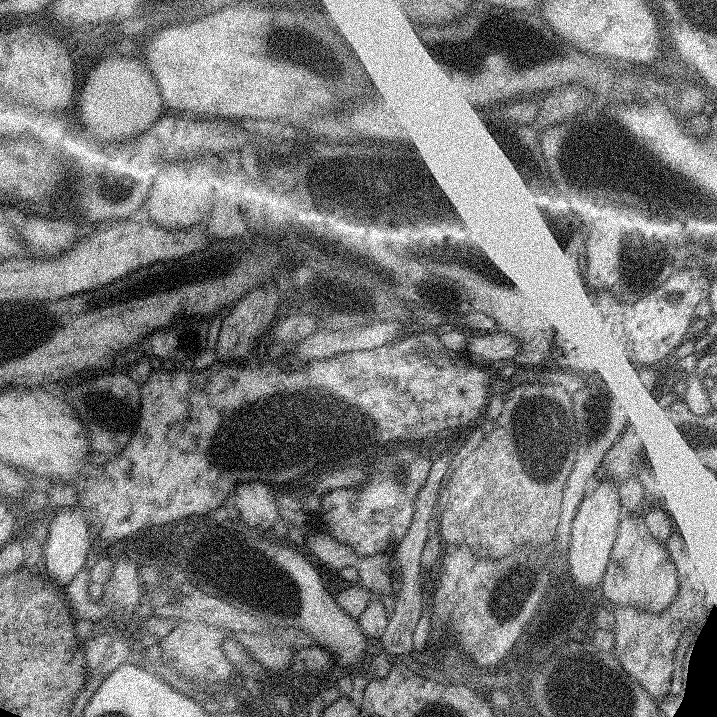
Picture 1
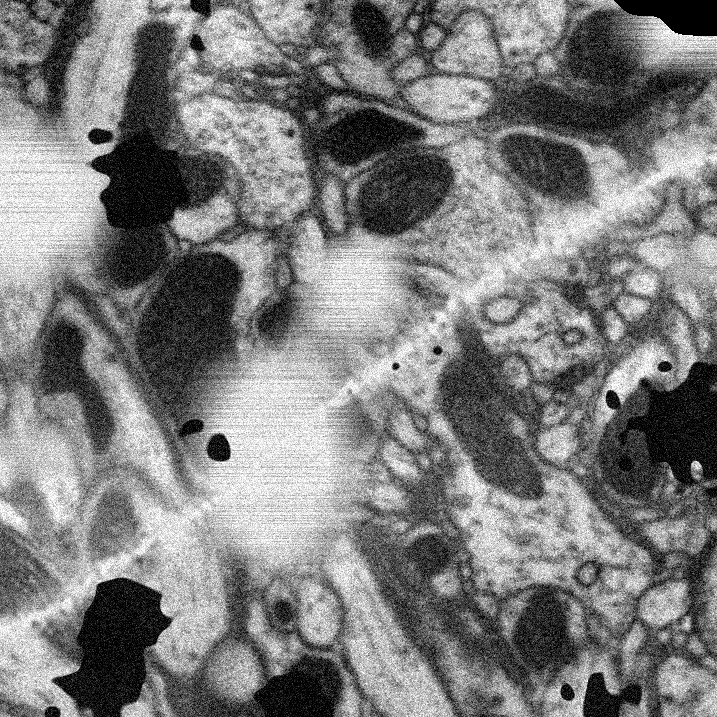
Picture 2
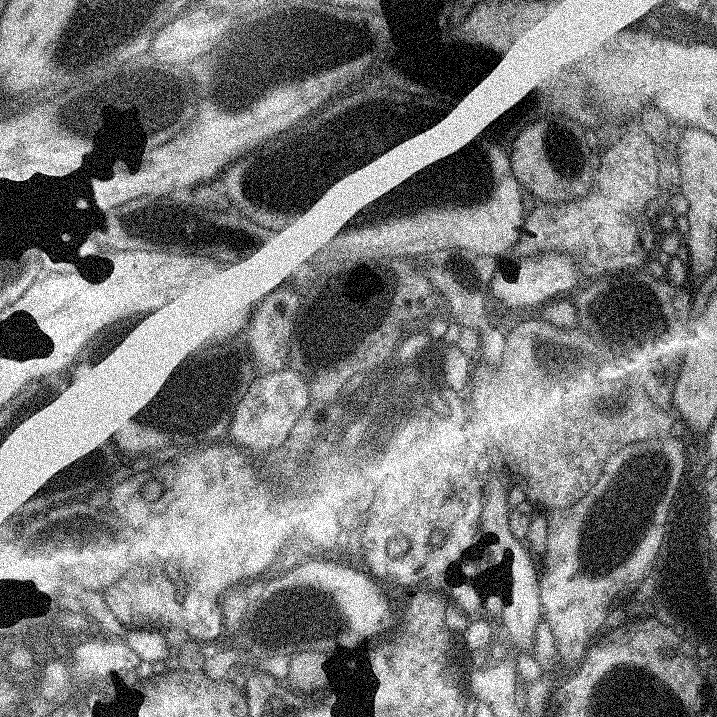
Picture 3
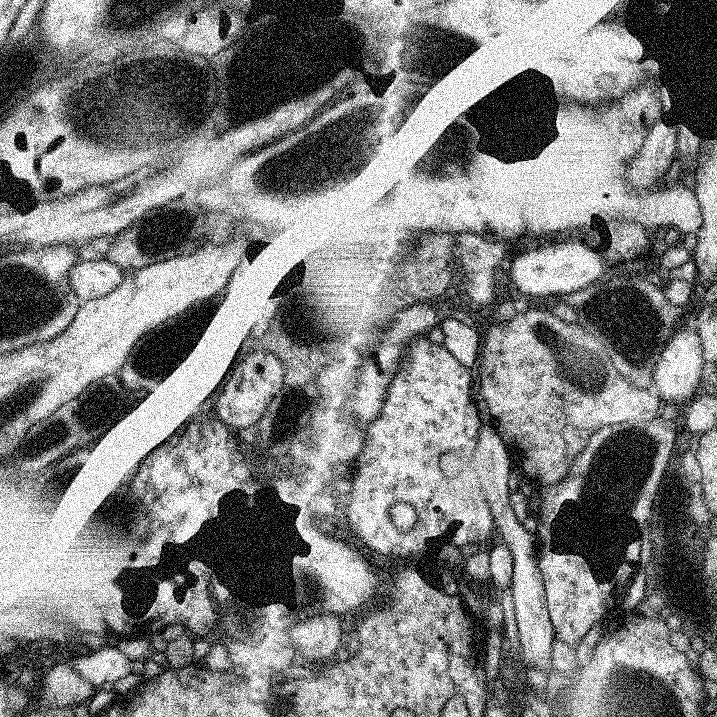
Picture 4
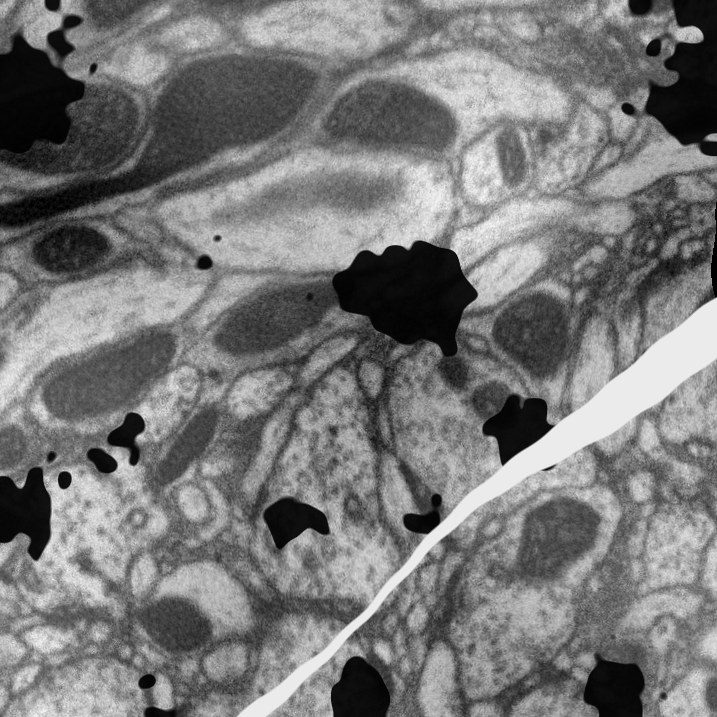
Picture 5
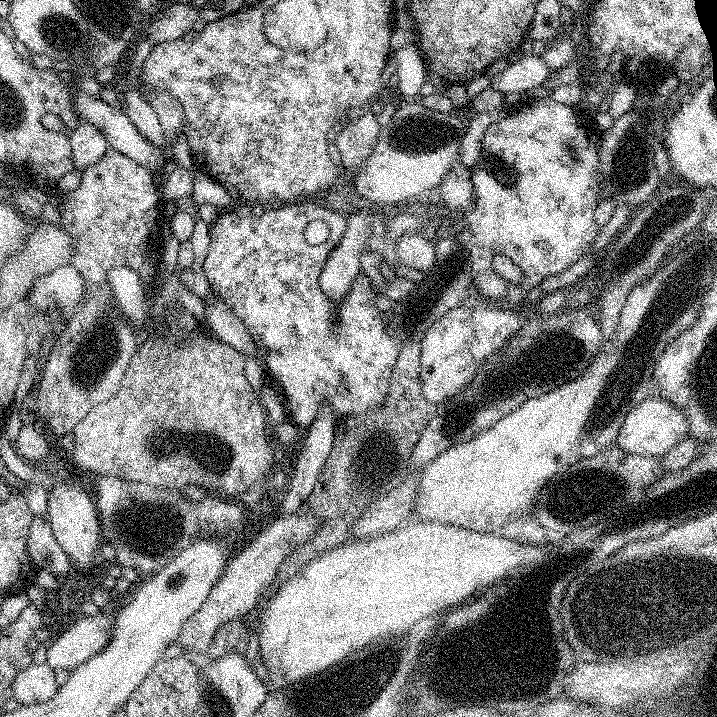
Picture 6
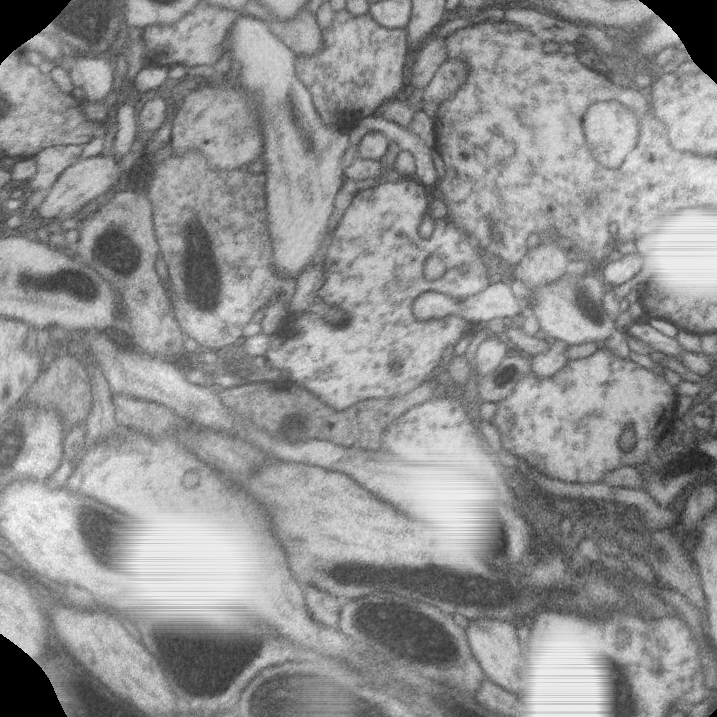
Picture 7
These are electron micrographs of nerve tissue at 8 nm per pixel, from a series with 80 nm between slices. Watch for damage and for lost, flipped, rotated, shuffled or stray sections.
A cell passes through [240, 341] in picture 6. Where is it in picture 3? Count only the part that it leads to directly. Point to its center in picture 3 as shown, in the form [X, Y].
[522, 612]

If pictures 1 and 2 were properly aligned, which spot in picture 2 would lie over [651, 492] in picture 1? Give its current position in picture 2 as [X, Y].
[408, 49]

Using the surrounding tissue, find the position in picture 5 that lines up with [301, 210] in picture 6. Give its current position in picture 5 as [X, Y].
[288, 578]

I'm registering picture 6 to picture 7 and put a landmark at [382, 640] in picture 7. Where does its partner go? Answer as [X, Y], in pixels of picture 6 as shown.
[595, 513]

